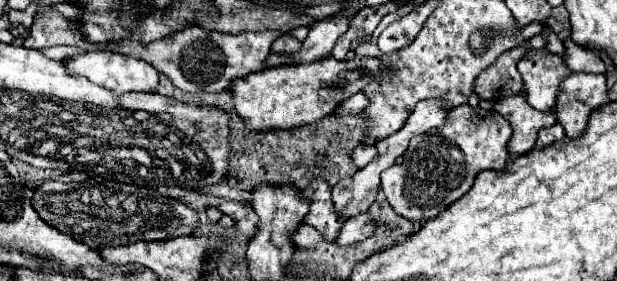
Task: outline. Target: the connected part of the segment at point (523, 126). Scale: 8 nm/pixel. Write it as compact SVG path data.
M523 93L497 101L493 105L493 111L503 115L513 129L513 135L509 139L509 155L513 157L523 155L525 151L531 151L535 147L539 129L545 129L557 123L553 113L541 113L533 109L527 103Z

